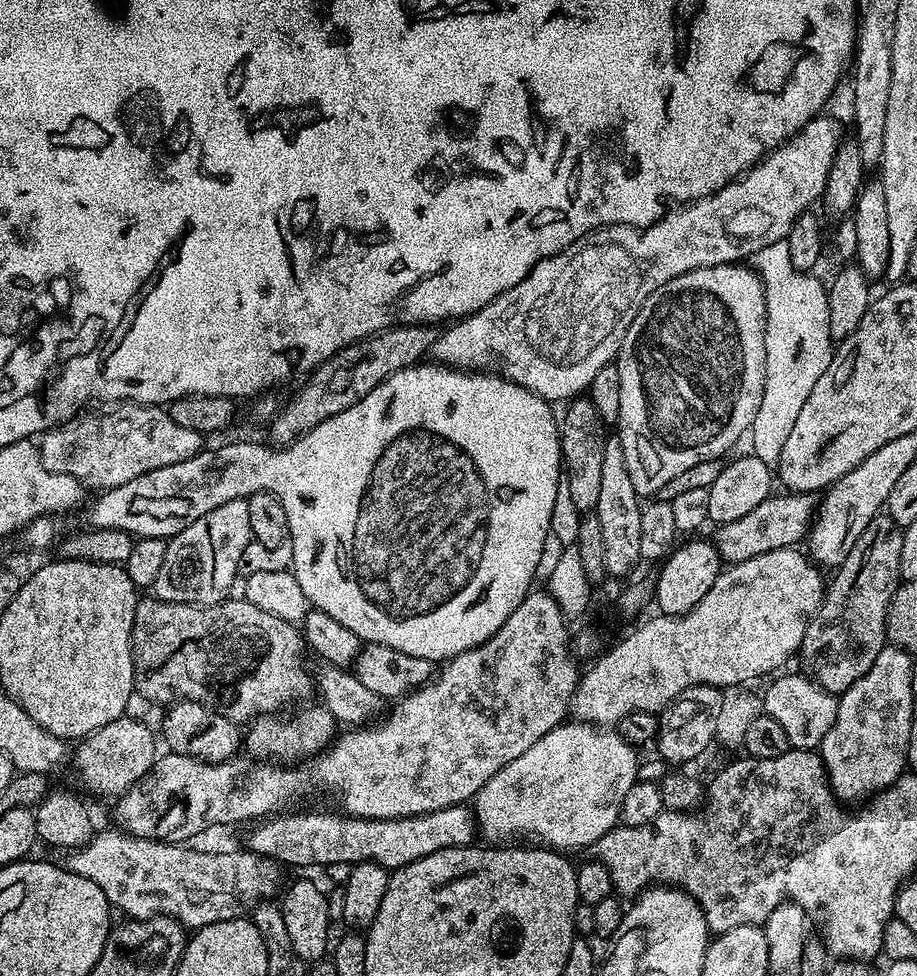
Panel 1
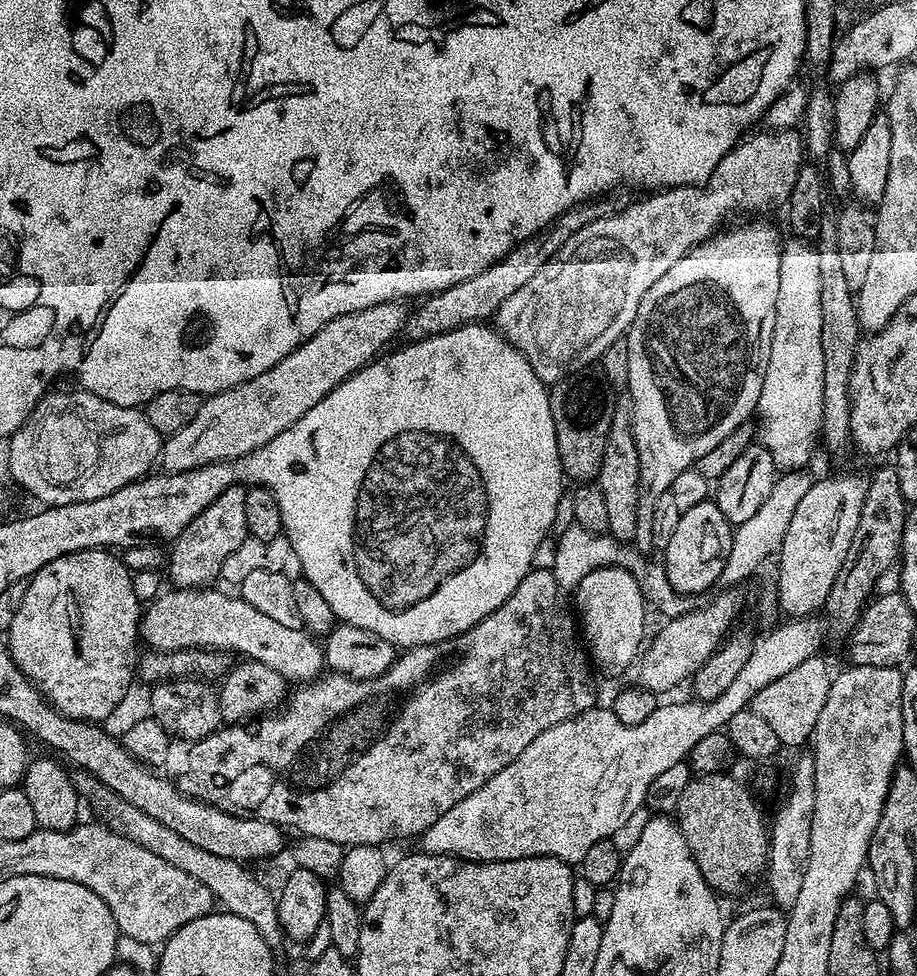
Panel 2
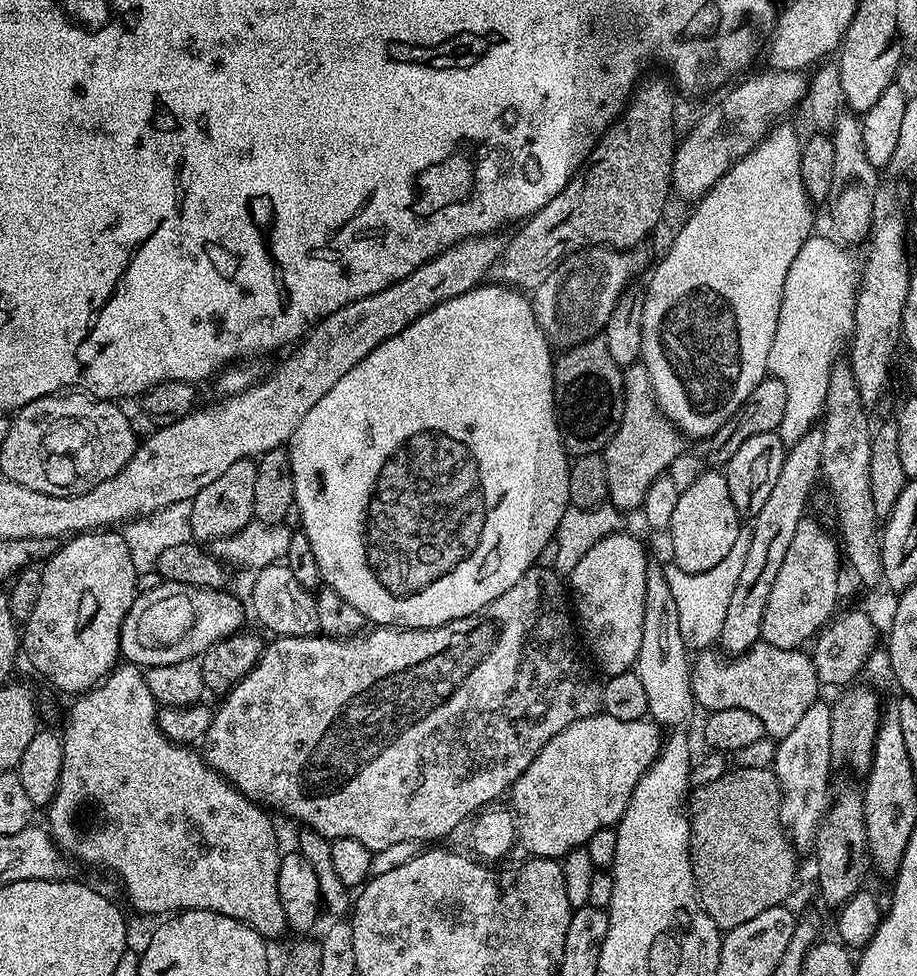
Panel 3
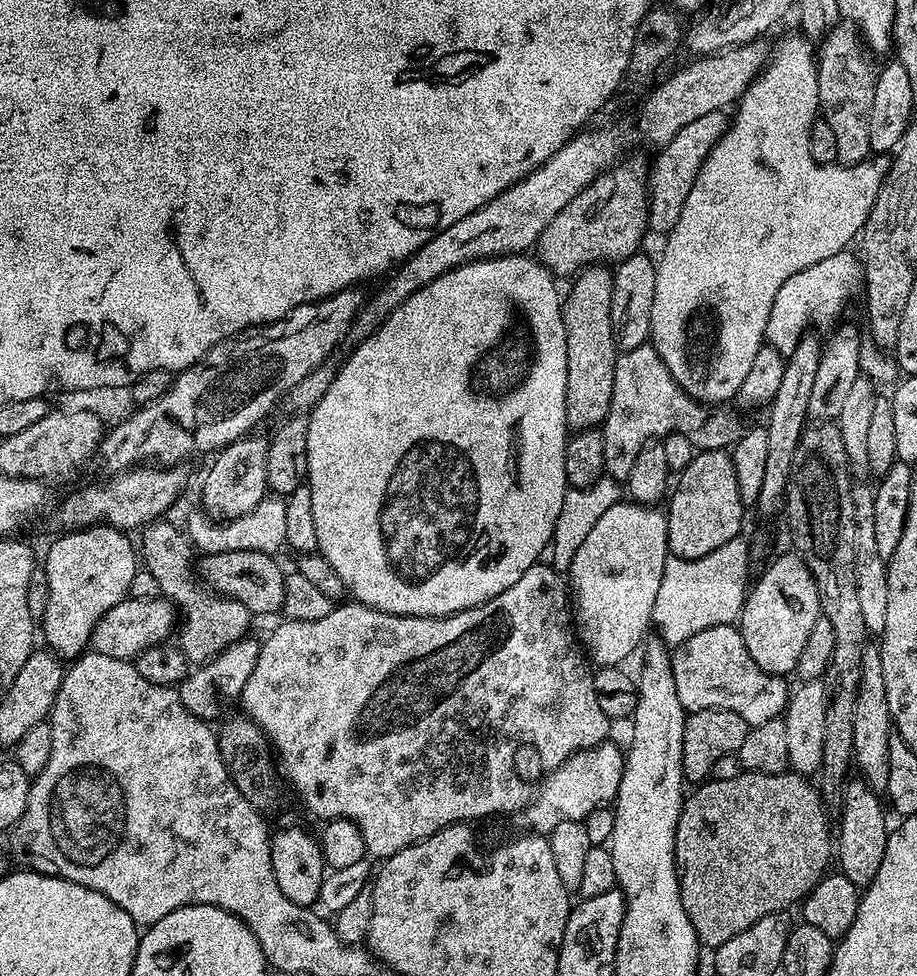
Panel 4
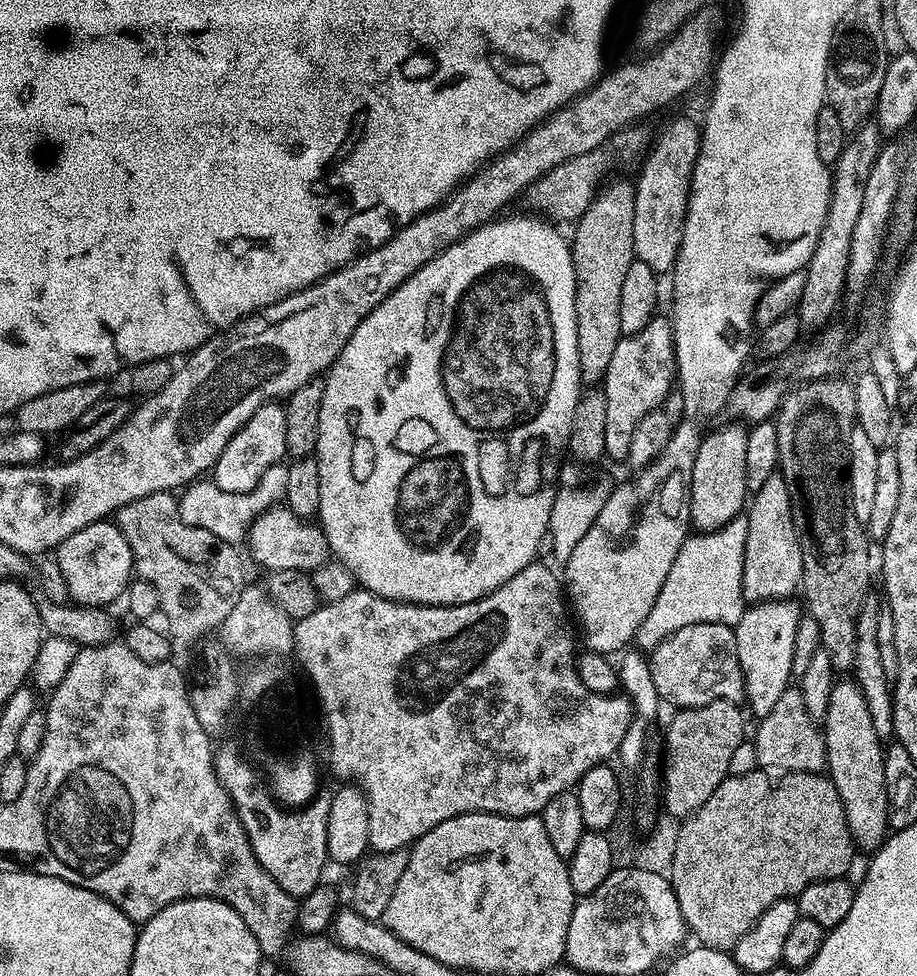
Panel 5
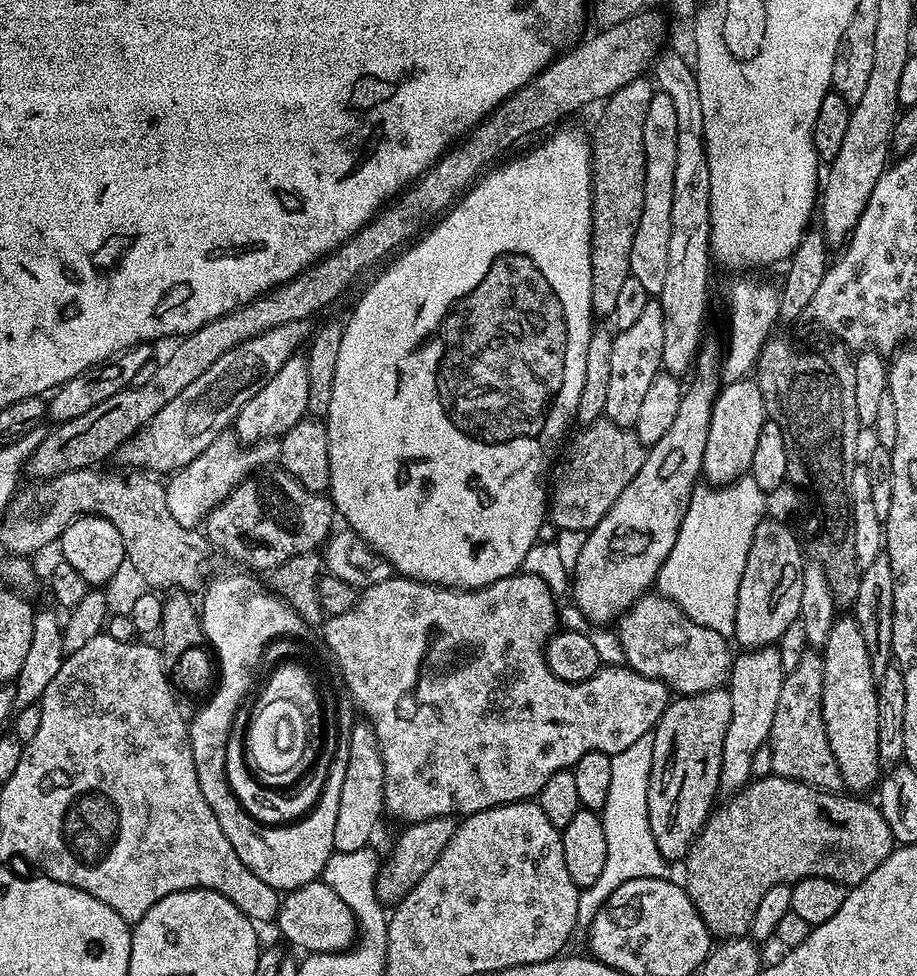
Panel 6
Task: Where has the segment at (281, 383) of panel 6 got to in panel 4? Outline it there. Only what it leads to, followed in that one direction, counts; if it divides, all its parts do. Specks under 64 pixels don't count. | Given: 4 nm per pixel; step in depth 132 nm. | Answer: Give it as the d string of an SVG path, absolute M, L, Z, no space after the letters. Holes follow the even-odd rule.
M247 439L236 440L227 448L215 453L212 465L204 476L204 489L200 492L203 511L209 517L223 522L233 520L242 514L250 514L258 502L262 502L268 492L266 482L267 447L263 443L248 444Z

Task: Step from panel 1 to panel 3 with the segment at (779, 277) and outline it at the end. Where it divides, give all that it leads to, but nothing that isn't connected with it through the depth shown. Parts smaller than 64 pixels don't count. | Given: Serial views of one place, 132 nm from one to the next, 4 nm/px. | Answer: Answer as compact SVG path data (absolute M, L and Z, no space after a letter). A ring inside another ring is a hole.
M809 236L806 242L802 242L802 250L798 250L794 262L790 262L782 290L778 326L774 330L774 342L770 346L769 373L777 376L782 386L786 386L786 414L782 414L778 431L780 439L788 446L798 442L798 438L809 432L821 417L831 368L835 366L846 341L854 331L852 315L856 309L856 289L860 287L858 260L856 264L855 258L848 253L851 251L839 240L828 236Z

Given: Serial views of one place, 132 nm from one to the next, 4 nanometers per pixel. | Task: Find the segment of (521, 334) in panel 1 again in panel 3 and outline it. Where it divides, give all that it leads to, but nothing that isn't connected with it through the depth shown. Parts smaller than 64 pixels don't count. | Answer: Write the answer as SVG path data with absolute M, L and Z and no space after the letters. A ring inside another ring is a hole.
M589 246L581 248L579 252L574 252L571 256L566 257L566 259L552 271L550 278L546 278L546 282L542 282L542 286L538 286L534 289L531 293L530 299L536 324L553 345L560 344L559 347L561 349L571 348L573 344L581 344L584 340L593 339L597 333L604 329L606 322L610 318L610 314L614 310L614 306L618 302L618 298L624 293L625 288L633 283L632 275L634 275L640 268L640 256L638 253L639 251L636 250L621 250L611 246Z

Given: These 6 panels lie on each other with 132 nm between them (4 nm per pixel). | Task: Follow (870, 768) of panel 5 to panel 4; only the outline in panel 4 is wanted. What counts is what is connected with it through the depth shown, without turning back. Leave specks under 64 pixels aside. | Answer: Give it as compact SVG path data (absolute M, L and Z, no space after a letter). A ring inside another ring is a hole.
M860 778L849 779L842 789L844 805L840 808L840 832L838 828L838 872L839 875L850 878L850 882L854 882L861 890L874 882L874 874L878 874L878 866L882 866L882 854L886 854L890 831L890 823L884 817L885 805L882 800L880 805L876 796L879 795Z

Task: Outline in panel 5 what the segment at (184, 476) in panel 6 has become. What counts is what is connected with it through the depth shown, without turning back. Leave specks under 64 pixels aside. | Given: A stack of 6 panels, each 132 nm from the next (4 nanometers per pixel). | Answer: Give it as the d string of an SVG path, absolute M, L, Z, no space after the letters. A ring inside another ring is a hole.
M281 462L270 466L262 478L258 478L258 484L249 492L242 494L230 494L222 490L211 479L201 478L185 487L179 493L176 502L176 513L186 522L186 526L198 526L202 530L210 530L218 538L226 542L236 544L243 541L248 535L248 527L253 524L267 510L277 507L283 501L286 494L286 474L288 464Z

